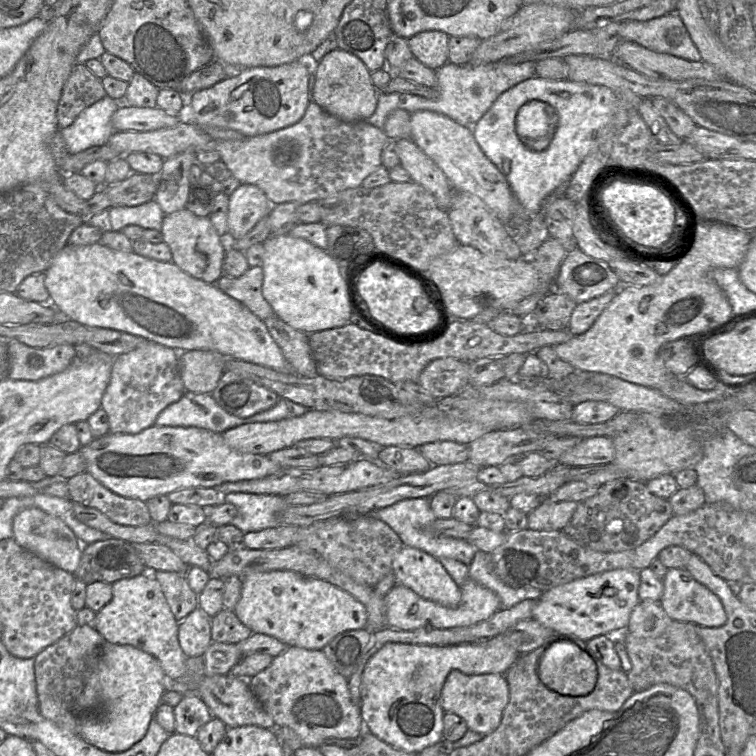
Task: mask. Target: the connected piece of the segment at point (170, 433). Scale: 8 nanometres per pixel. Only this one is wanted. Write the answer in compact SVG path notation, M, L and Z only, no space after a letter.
M153 425L137 434L108 433L94 438L88 445L81 446L79 451L85 459L86 472L101 484L116 494L145 502L156 495L168 495L182 488L212 488L225 482L263 478L284 470L268 455L238 452L225 442L222 433L197 427Z

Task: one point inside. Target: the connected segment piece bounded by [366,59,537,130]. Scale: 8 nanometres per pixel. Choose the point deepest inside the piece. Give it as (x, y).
(465, 93)

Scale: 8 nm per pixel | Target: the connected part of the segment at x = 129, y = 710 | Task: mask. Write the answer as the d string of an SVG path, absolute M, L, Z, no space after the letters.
M105 642L97 667L87 678L83 691L76 699L77 734L87 743L106 752L123 752L139 742L146 734L162 696L167 691L168 679L155 657L131 645Z

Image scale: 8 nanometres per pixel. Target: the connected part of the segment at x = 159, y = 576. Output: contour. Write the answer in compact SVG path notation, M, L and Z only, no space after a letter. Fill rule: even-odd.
M156 571L149 573L152 573L153 577L159 582L169 607L178 622L184 620L193 610L198 607L198 594L191 589L185 578L185 575L169 571Z

